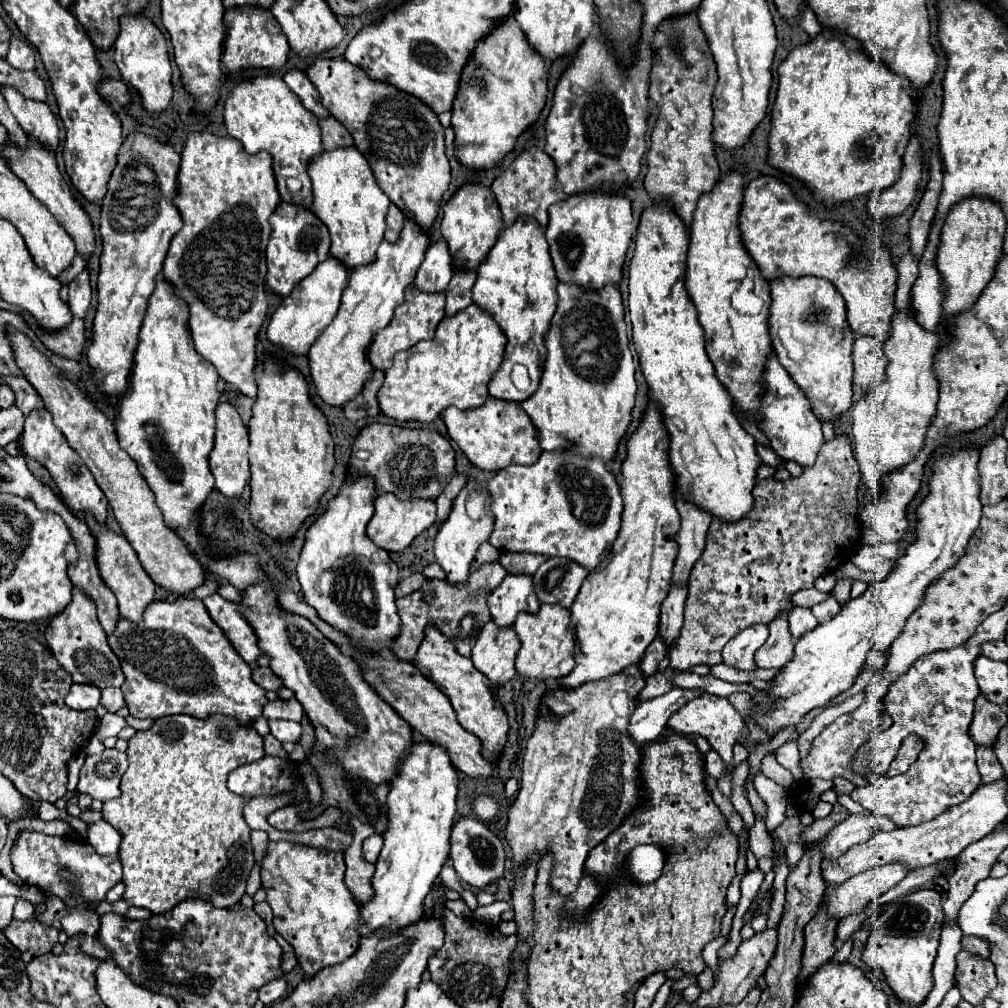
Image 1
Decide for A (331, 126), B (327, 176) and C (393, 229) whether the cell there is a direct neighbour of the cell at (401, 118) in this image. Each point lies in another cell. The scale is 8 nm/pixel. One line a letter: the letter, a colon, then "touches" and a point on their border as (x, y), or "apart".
A: touches (343, 126)
B: touches (372, 172)
C: touches (399, 207)

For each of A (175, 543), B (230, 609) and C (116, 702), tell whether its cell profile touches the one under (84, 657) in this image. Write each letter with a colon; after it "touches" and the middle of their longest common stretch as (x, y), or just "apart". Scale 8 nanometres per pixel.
A: apart
B: touches (118, 659)
C: touches (111, 686)

